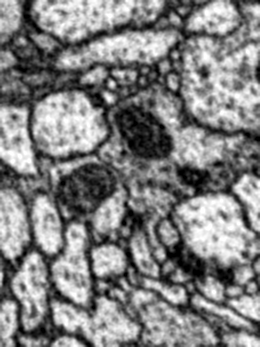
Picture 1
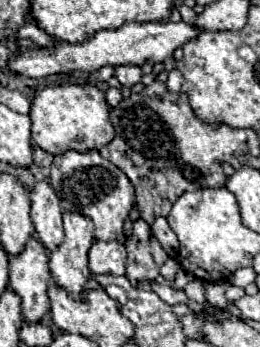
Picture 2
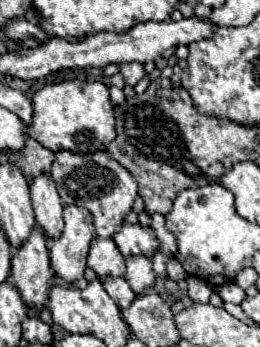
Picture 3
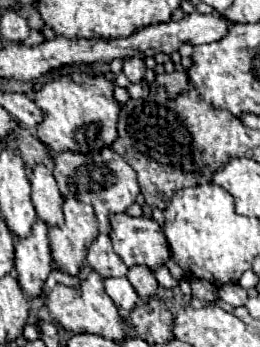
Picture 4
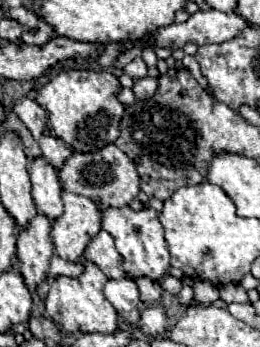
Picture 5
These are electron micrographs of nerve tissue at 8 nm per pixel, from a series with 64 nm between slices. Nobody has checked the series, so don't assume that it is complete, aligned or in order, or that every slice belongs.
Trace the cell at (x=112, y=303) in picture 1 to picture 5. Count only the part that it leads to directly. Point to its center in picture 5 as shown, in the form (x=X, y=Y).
(x=79, y=304)

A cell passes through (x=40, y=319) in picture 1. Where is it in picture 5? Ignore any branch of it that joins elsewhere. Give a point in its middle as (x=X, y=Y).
(x=35, y=244)

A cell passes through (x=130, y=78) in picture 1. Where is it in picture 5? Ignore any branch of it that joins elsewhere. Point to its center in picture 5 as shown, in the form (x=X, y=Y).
(x=137, y=70)

